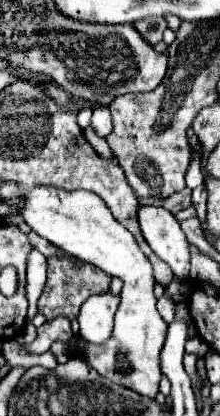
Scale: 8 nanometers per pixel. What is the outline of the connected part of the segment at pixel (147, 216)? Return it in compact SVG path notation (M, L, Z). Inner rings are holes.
M140 207L138 221L152 251L170 265L176 277L188 277L190 243L174 215L164 207Z

